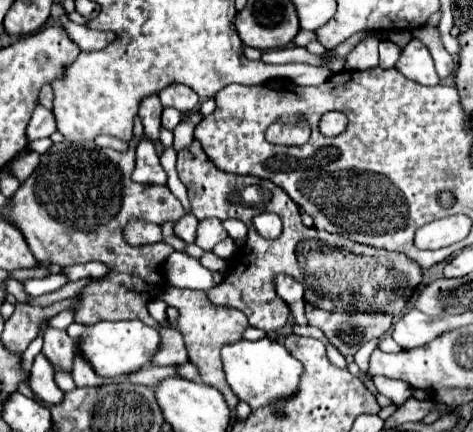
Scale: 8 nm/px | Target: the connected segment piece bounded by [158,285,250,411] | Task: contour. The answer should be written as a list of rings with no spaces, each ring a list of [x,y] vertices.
[[[168,285],[166,289],[162,289],[162,293],[158,293],[158,299],[166,301],[168,305],[176,307],[178,309],[178,321],[172,323],[174,329],[178,329],[184,337],[184,343],[186,343],[186,349],[188,349],[188,357],[190,357],[190,363],[194,363],[198,369],[200,369],[200,377],[202,377],[202,383],[218,389],[228,407],[232,411],[236,411],[236,405],[238,405],[238,397],[234,395],[234,391],[230,389],[230,385],[226,383],[226,377],[224,377],[224,369],[222,369],[222,357],[220,357],[220,349],[224,345],[230,345],[230,343],[236,343],[242,339],[242,333],[250,327],[246,315],[242,311],[236,311],[236,309],[230,309],[226,305],[214,305],[204,293],[200,291],[190,291],[190,289],[176,289],[172,285]]]

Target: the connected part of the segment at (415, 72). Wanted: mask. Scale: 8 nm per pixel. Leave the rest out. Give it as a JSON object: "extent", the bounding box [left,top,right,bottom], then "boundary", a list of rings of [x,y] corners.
{"extent":[395,39,440,85],"boundary":[[[412,39],[403,47],[395,67],[402,73],[406,73],[408,79],[414,79],[418,83],[424,83],[424,85],[440,83],[431,53],[418,39]]]}

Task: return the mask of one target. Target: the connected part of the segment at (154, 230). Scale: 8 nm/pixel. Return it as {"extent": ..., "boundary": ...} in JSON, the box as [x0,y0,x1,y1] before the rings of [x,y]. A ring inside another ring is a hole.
{"extent":[124,219,164,245],"boundary":[[[130,219],[128,225],[124,227],[124,241],[128,245],[150,245],[150,243],[158,243],[164,241],[162,235],[162,227],[154,225],[154,223],[144,223],[144,219]]]}

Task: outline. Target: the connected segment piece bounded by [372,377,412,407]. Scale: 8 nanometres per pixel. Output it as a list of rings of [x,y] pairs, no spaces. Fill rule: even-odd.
[[[372,377],[376,389],[386,395],[388,399],[392,399],[394,405],[402,405],[410,395],[412,395],[412,387],[404,381],[394,381],[394,379],[386,379],[386,377]]]

